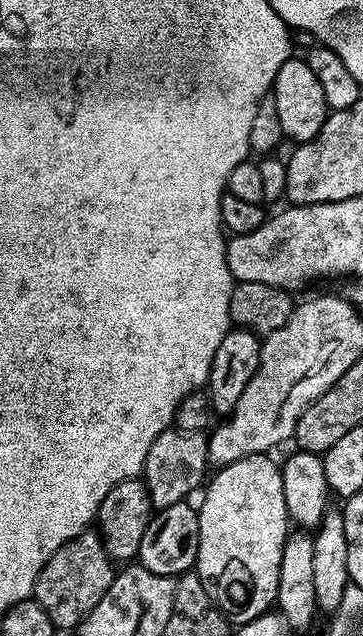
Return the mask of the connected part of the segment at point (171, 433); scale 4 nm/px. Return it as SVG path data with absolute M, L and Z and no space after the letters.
M169 429L158 436L154 445L150 445L150 453L146 453L142 478L148 487L153 508L159 509L185 502L189 498L188 494L205 482L209 471L207 438L201 432Z

